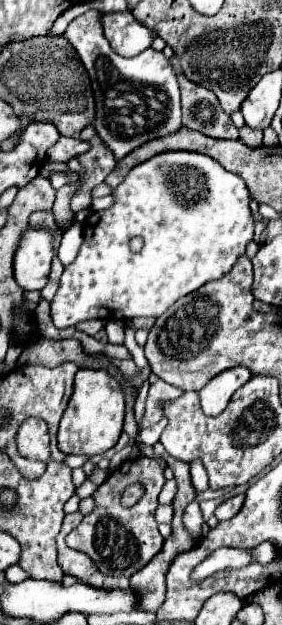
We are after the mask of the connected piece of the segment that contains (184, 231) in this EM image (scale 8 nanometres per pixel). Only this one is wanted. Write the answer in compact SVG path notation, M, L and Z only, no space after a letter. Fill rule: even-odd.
M165 152L165 154L157 154L153 156L151 160L135 166L127 178L121 182L121 186L117 186L113 190L113 196L115 196L115 204L109 208L109 210L101 210L101 212L93 212L85 222L83 222L83 246L79 250L79 256L75 258L73 264L65 266L65 272L61 276L61 282L59 282L59 290L55 292L53 300L51 300L51 320L53 324L63 330L63 328L69 328L69 326L75 326L79 322L85 322L85 320L91 320L91 318L101 318L101 320L131 320L131 318L137 318L137 316L161 316L175 300L179 300L181 296L197 290L199 286L203 286L205 282L209 280L217 280L221 278L223 274L227 274L231 270L231 266L237 262L237 258L241 254L245 254L245 248L247 248L247 242L253 240L253 216L251 216L251 210L249 210L249 190L245 186L245 182L233 174L233 172L227 172L223 170L223 166L213 160L213 158L207 158L203 154L193 154L193 152ZM133 236L141 236L145 240L143 248L139 254L133 254L129 250L129 240Z

